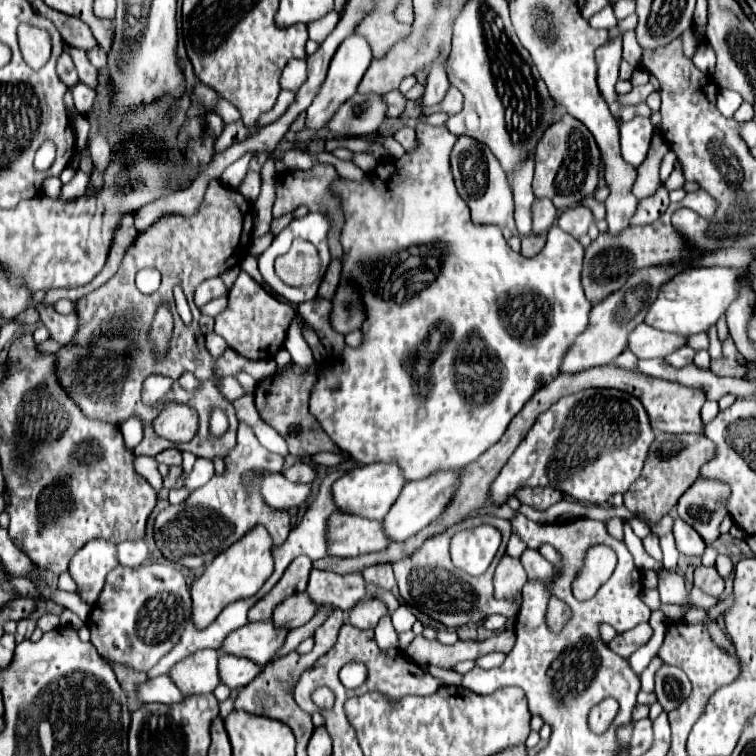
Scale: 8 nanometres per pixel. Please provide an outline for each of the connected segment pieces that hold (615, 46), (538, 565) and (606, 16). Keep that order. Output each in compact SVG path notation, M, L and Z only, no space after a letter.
M621 36L613 38L609 44L601 46L601 50L597 50L597 84L611 113L621 123L618 119L619 94L615 92L615 84L619 80L619 64L621 64Z
M525 548L525 552L521 554L521 564L529 576L529 580L545 580L549 582L549 578L553 576L553 564L547 562L537 550L533 548Z
M605 6L601 12L597 12L595 16L591 16L591 20L589 20L589 24L593 26L593 28L613 28L617 25L618 20L616 19L613 8L611 6Z

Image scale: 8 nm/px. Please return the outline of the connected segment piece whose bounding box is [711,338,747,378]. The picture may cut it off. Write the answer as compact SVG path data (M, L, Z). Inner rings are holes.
M727 338L723 342L723 358L721 360L713 360L711 362L711 370L717 376L731 376L731 378L745 378L747 376L747 368L737 360L739 352L733 344L731 338Z

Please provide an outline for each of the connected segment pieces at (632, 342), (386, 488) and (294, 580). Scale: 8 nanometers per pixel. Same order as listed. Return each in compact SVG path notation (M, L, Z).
M639 324L633 334L629 336L629 350L637 358L665 358L673 354L677 348L687 346L685 334L671 334L663 330L655 330L647 324Z
M365 464L359 468L349 470L343 478L339 478L333 484L333 498L337 502L337 506L345 512L351 514L359 514L365 518L373 518L373 520L383 520L389 512L389 508L393 506L393 502L397 500L397 496L401 494L403 486L405 486L407 478L403 474L403 470L397 464Z
M299 556L295 558L289 568L285 570L283 578L277 582L277 586L273 586L273 590L263 596L257 606L253 606L253 610L249 612L249 620L259 620L259 610L273 610L275 606L281 604L281 600L297 594L297 592L303 592L307 588L307 580L309 580L309 572L311 572L311 560L305 558L305 556Z

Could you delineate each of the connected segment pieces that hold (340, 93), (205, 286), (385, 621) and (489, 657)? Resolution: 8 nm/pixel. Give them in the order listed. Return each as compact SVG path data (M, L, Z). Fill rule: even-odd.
M351 34L347 40L341 42L341 46L337 48L337 52L331 60L329 74L327 74L327 80L325 80L321 92L317 94L313 104L307 108L307 128L313 128L313 130L325 128L325 122L329 122L329 118L333 116L333 110L337 110L337 106L341 106L341 102L349 100L357 92L357 86L359 86L363 74L367 72L371 60L373 60L371 46L363 36Z
M217 276L217 278L213 278L213 280L205 280L199 288L197 288L197 292L195 292L195 304L197 304L197 308L203 308L207 302L211 302L211 300L215 300L215 298L219 298L219 296L225 296L227 294L227 286L225 286L225 282Z
M385 616L381 618L381 622L377 624L375 628L375 640L377 640L377 646L381 650L389 650L389 648L399 648L399 640L397 640L397 632L391 624L391 618Z
M491 652L491 654L485 654L485 656L477 658L477 660L475 660L475 664L477 664L479 668L487 670L487 668L493 668L493 666L499 666L499 664L501 664L503 660L505 660L505 654L499 654L499 652Z

